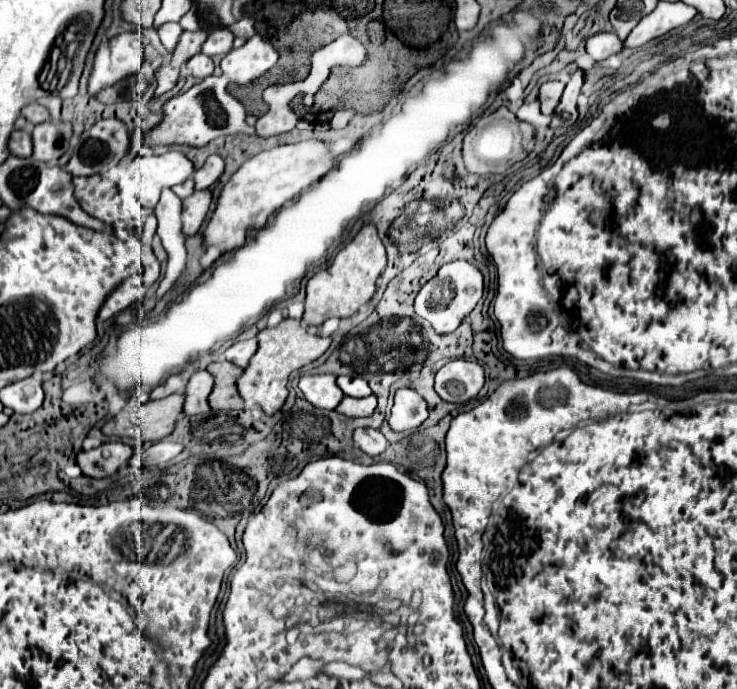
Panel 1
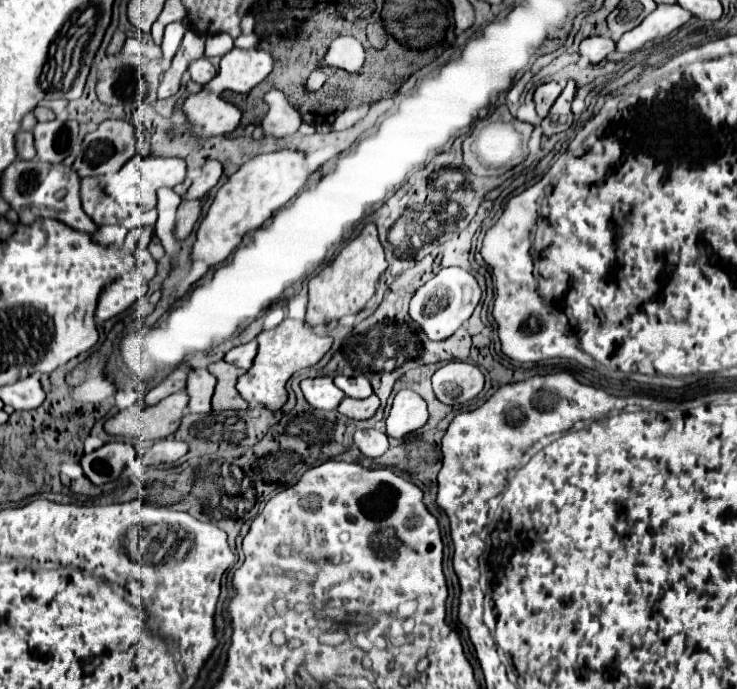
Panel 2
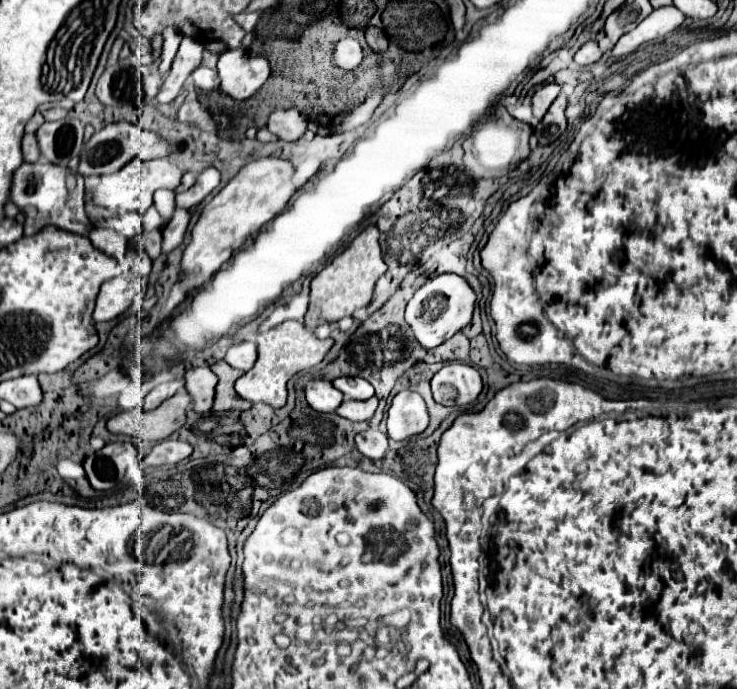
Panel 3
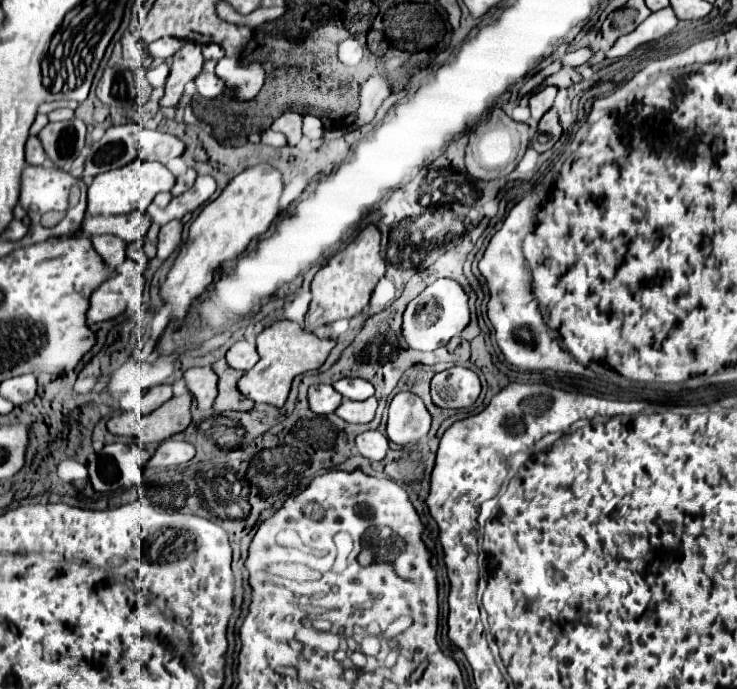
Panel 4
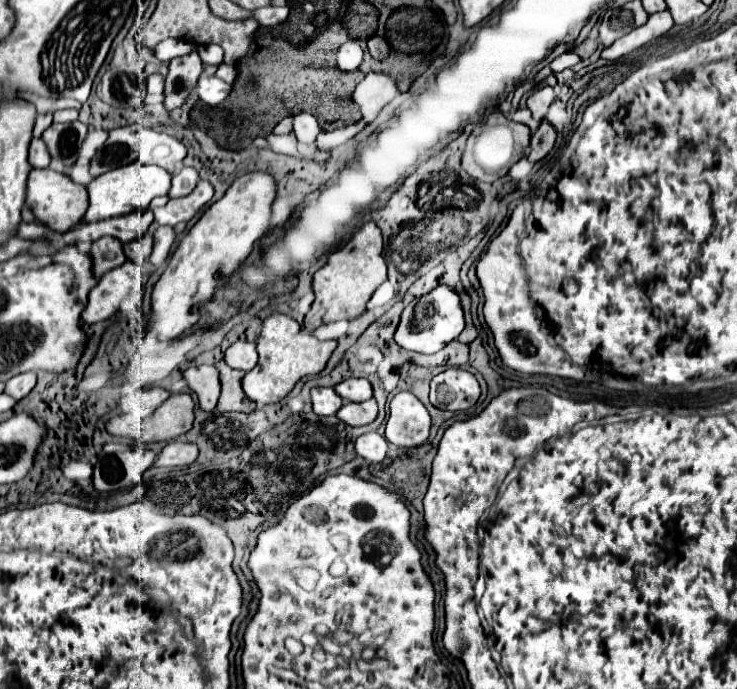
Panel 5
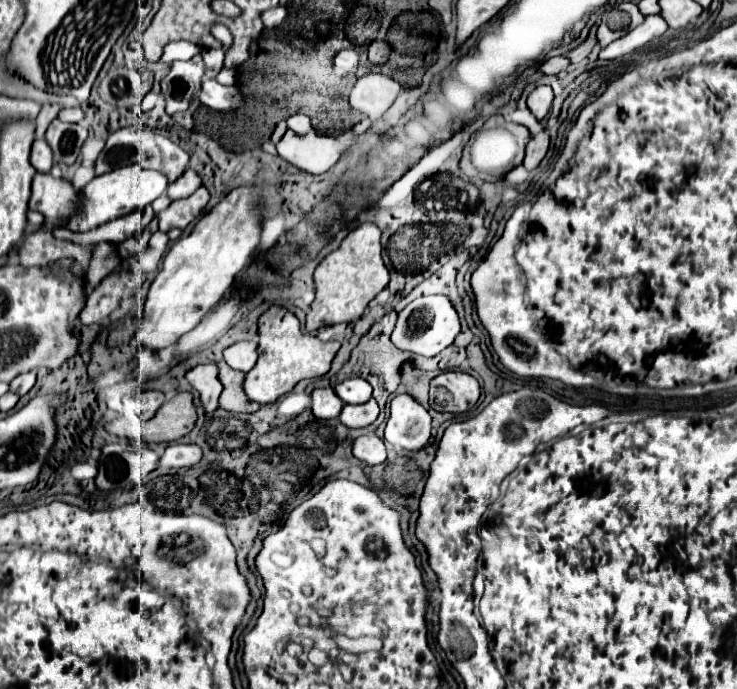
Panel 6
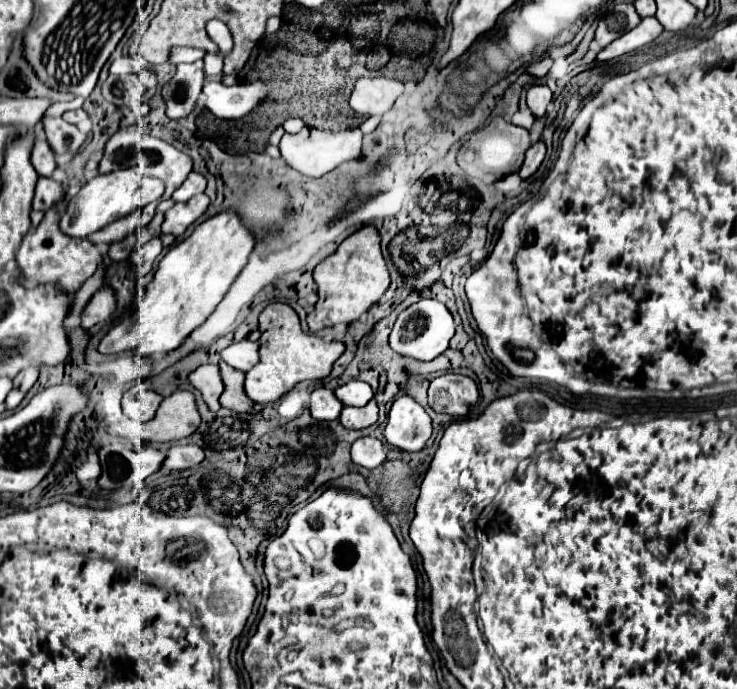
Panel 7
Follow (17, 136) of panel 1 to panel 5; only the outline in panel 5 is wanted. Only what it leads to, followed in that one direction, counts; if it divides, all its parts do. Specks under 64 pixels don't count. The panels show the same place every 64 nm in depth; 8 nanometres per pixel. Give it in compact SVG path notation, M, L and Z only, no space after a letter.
M32 138L30 142L30 152L28 152L28 162L34 168L48 168L50 164L50 156L46 150L46 144L40 138Z

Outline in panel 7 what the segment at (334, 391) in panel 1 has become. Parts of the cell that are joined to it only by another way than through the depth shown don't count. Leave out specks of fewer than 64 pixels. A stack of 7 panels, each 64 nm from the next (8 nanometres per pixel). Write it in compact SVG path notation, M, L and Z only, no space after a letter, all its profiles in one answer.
M316 388L312 392L312 402L310 402L310 414L316 420L336 420L342 412L344 404L334 396L332 390L328 388Z

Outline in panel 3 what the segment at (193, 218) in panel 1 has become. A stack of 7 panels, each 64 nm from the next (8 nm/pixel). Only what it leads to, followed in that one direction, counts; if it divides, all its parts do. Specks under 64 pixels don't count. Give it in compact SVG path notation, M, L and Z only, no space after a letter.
M178 208L174 212L174 218L170 220L170 224L164 228L162 232L162 254L168 254L172 252L176 246L182 244L184 240L184 234L188 230L188 224L190 224L190 218L192 218L192 212L186 210L186 208Z

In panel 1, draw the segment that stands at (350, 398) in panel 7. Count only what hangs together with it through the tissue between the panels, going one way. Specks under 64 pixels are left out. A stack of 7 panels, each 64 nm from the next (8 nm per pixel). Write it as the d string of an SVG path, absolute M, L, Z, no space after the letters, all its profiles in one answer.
M338 376L338 386L346 396L354 396L354 398L364 398L372 394L368 382L360 376Z

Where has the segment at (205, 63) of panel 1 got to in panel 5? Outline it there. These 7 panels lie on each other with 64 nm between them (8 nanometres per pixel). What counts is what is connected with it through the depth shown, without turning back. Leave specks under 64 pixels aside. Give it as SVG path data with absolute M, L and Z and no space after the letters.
M202 76L196 84L196 90L198 90L198 96L202 102L206 102L210 106L220 106L224 102L224 98L228 96L230 86L224 80L220 80L218 76Z

